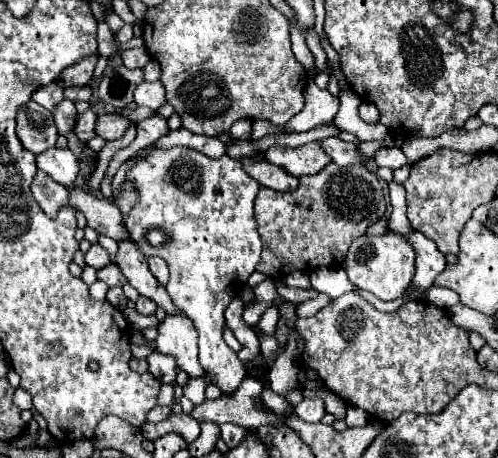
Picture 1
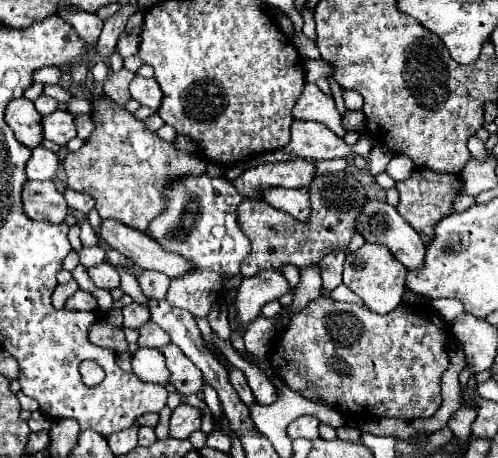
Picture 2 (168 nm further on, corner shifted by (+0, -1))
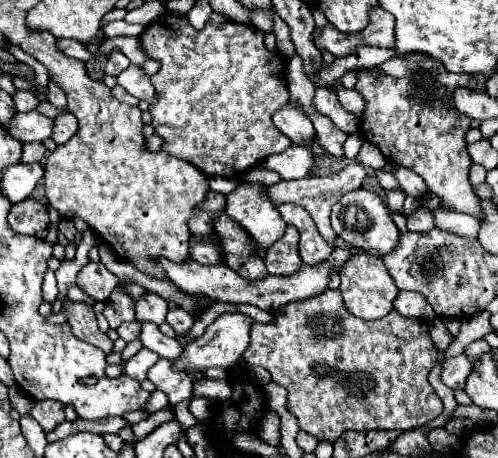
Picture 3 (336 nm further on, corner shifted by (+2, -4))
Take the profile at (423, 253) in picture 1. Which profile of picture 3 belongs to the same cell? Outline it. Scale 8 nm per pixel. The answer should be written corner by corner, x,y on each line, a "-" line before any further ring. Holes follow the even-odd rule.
362,188
344,194
334,204
334,208
332,208
332,228
338,234
338,238
344,240
348,246
360,248
364,252
378,254
380,258
390,254
400,242
400,230
392,222
388,206
376,194
362,190

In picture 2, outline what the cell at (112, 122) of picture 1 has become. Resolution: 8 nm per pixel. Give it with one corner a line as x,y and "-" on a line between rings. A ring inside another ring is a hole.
78,115
74,123
76,123
76,133
78,133
78,137
80,137
82,141
86,141
86,139
92,135
92,131
94,131
94,121
92,121
92,117
90,117
90,115

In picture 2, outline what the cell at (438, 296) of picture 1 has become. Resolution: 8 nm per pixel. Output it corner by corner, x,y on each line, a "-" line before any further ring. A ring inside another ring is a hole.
438,299
438,301
432,301
432,305
448,325
450,321
454,321
454,317
462,317
464,313
464,307
458,299

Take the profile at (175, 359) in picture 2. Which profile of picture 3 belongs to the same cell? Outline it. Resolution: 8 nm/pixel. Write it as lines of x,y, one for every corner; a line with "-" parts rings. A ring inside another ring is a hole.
160,358
150,370
148,370
148,380
152,380
158,390
168,394
170,404
178,404
182,400
192,398
194,382
188,376
188,372
174,370
174,362
168,358

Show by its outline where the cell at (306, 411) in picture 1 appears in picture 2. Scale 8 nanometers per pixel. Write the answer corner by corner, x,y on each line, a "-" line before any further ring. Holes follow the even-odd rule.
302,415
302,417
298,417
296,421
292,421
290,425
288,425
288,437
290,439
298,439
298,437
302,437
302,439
314,439
314,437
318,437
318,419
316,417
312,417
312,415

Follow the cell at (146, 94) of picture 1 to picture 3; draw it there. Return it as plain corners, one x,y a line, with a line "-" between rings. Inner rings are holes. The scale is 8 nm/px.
128,66
118,76
118,84
122,88
126,88
126,92
130,92
132,96
136,96
138,100
146,100
146,102
152,102
154,100
152,82
150,82
150,78
138,66

